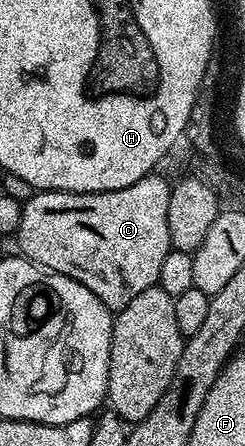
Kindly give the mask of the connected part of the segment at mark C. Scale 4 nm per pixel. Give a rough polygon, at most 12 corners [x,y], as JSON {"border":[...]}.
{"border":[[171,182],[38,191],[21,256],[117,311],[157,285]]}

